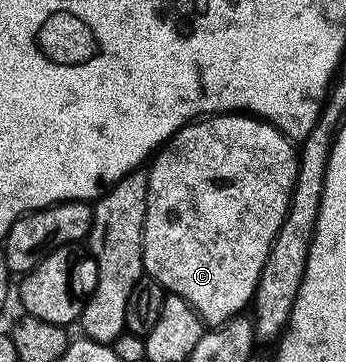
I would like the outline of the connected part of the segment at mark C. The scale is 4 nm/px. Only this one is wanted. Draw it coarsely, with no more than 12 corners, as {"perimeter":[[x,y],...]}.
{"perimeter":[[242,114],[153,157],[145,275],[253,305],[299,159]]}

